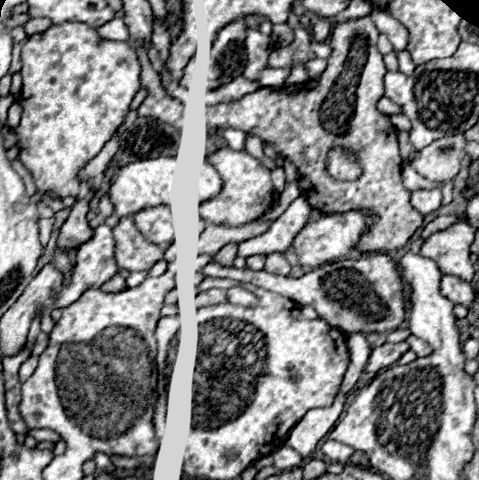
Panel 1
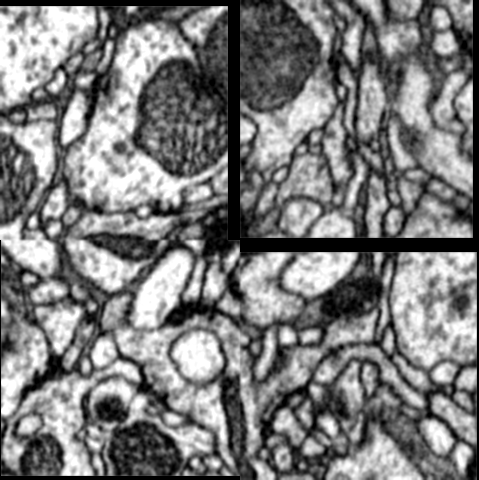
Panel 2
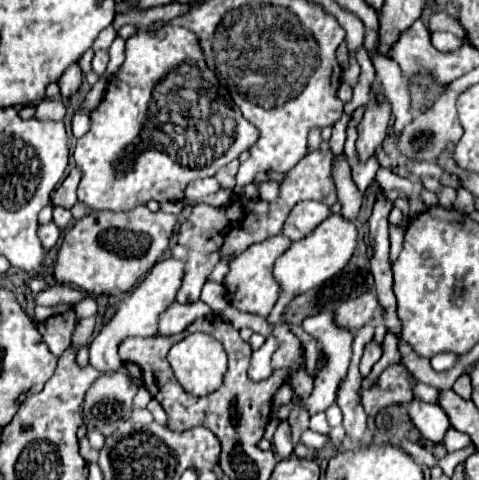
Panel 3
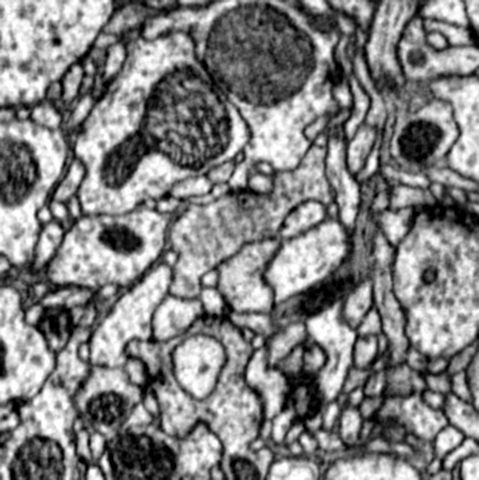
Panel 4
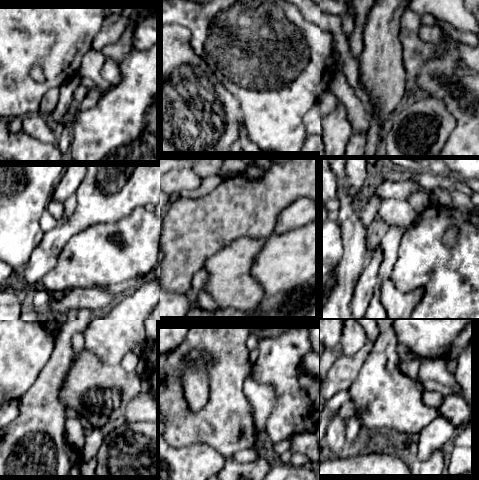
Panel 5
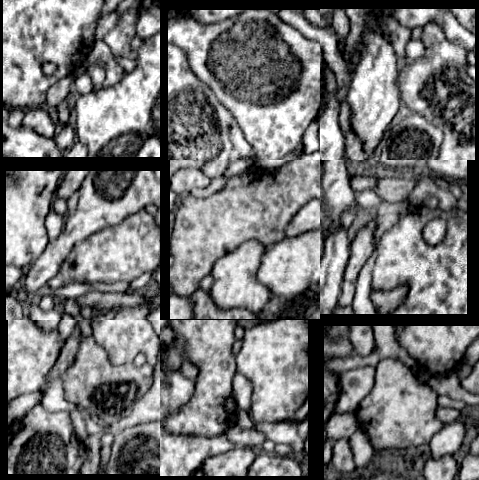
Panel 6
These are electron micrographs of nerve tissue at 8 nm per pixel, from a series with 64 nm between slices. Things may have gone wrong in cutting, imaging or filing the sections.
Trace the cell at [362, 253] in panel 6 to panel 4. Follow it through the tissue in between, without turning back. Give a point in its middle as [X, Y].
[361, 302]

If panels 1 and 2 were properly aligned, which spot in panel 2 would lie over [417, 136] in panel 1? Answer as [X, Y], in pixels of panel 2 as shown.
[146, 409]

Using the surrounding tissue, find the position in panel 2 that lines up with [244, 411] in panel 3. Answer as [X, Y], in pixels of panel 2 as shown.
[241, 422]

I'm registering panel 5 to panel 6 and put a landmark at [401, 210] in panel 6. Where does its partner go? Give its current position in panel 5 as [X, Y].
[416, 214]

